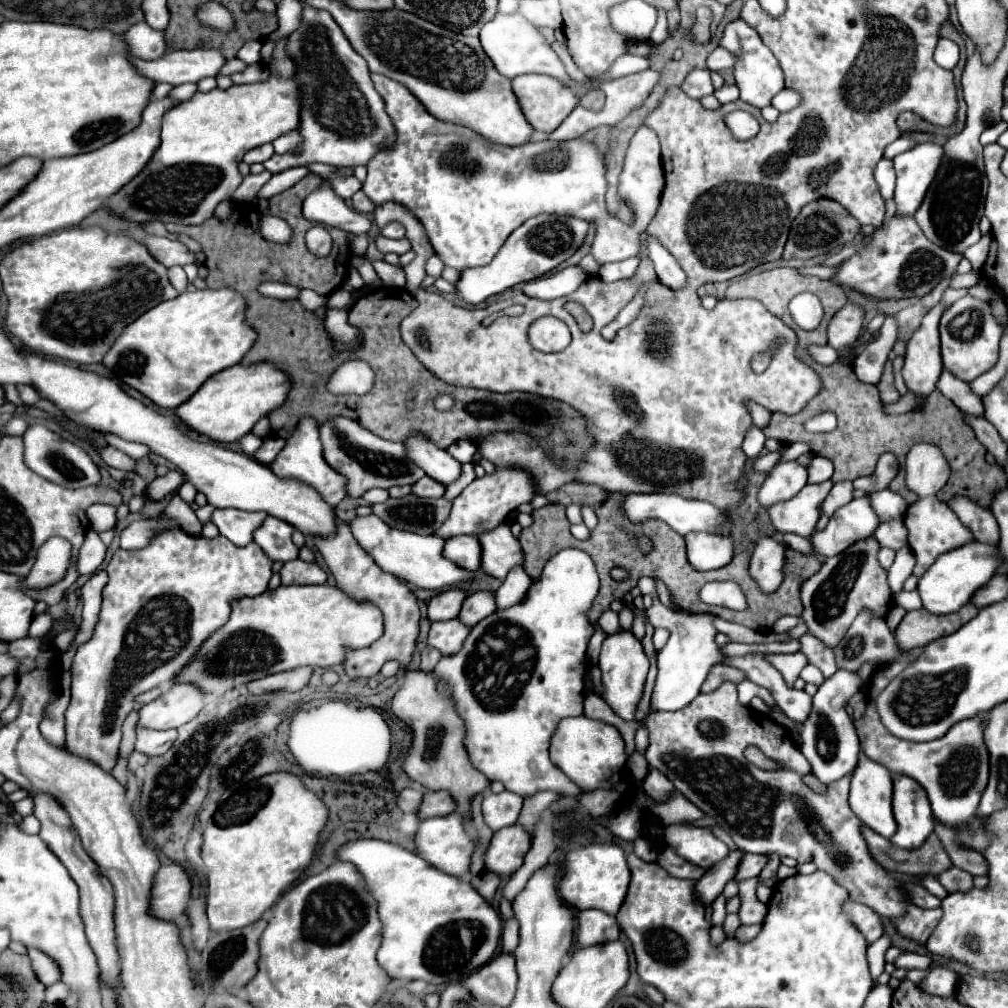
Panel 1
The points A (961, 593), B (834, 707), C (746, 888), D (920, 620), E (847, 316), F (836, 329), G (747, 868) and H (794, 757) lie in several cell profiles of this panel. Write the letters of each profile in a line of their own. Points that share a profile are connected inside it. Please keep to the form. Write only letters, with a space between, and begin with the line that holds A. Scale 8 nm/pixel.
A
B
C
D
E F
G
H

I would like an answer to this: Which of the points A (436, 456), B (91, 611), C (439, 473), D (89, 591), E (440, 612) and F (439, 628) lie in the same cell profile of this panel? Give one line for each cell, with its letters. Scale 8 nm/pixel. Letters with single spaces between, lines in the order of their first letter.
A C
B D
E
F

